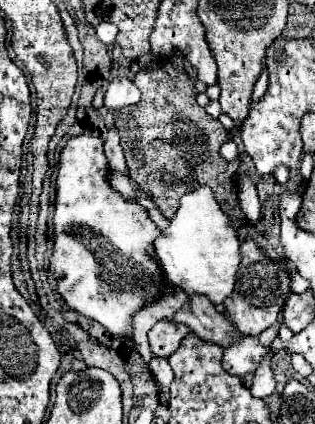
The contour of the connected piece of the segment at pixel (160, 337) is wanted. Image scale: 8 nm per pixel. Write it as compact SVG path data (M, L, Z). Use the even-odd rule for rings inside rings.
M158 322L150 332L148 332L148 340L150 340L150 350L154 356L162 356L168 358L170 354L176 352L176 348L180 346L180 340L188 334L190 330L184 324L172 324L172 322Z

